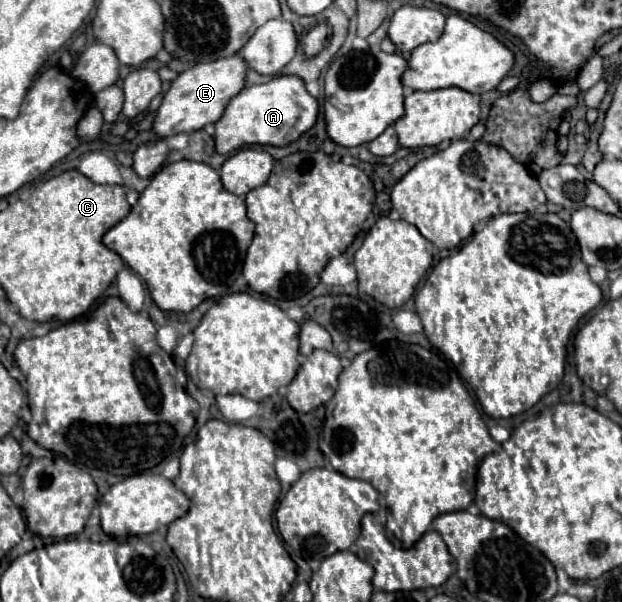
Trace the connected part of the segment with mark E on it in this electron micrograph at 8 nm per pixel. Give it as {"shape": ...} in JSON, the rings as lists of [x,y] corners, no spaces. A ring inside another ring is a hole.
{"shape":[[[240,56],[220,58],[184,70],[170,84],[170,90],[164,94],[162,104],[154,116],[152,132],[158,138],[168,138],[180,132],[200,130],[206,124],[214,124],[222,116],[226,104],[244,88],[244,78],[246,78],[246,64],[244,60],[240,60]]]}

